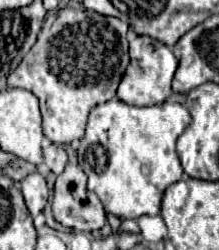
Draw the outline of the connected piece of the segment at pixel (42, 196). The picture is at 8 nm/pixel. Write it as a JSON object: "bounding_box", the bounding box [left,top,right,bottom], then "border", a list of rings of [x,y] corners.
{"bounding_box":[21,171,49,217],"border":[[[39,171],[29,173],[21,181],[21,191],[23,191],[23,197],[25,197],[27,209],[31,211],[33,217],[37,217],[43,211],[43,207],[45,207],[45,203],[49,199],[49,189],[47,189],[45,177]]]}

